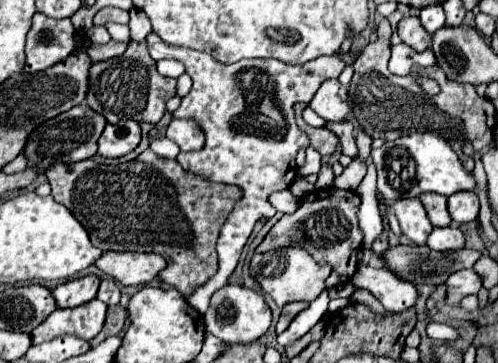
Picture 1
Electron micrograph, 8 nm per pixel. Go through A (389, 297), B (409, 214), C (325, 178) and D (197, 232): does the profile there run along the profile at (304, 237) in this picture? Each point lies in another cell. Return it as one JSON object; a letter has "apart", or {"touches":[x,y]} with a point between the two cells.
{"A":{"touches":[354,272]},"B":"apart","C":{"touches":[325,188]},"D":"apart"}

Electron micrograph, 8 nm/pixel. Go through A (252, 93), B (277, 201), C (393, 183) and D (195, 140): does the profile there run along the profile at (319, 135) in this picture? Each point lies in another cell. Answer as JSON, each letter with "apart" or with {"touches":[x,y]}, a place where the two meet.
{"A":{"touches":[298,125]},"B":"apart","C":"apart","D":"apart"}

